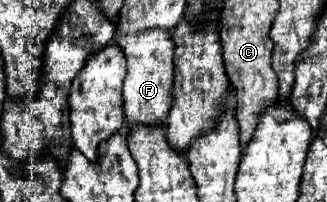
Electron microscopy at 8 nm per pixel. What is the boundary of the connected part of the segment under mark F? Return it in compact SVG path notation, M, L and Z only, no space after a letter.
M144 31L144 35L124 35L116 43L126 61L128 75L124 79L124 111L126 123L160 125L172 107L172 79L174 79L174 43L170 31Z

